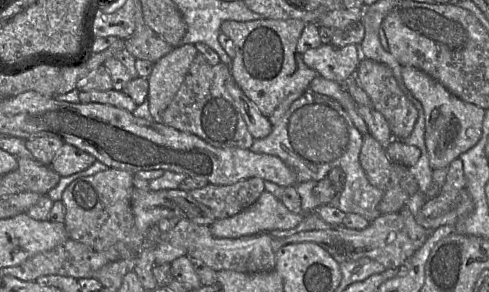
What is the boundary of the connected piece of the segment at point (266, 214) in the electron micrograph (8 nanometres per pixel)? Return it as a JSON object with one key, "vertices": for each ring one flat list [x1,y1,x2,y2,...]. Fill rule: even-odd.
{"vertices":[[264,191,250,207,234,216,216,220,209,227,216,238,239,238,263,231,293,229,304,215,291,212,280,199]]}

